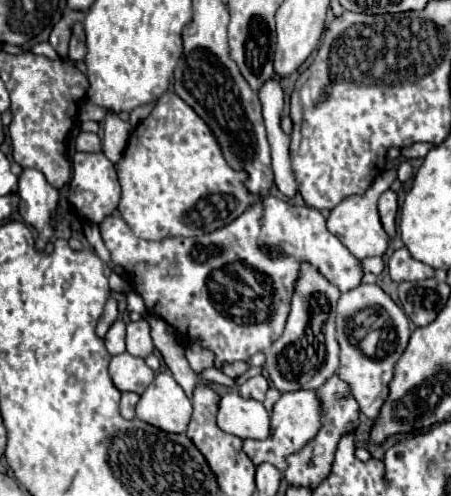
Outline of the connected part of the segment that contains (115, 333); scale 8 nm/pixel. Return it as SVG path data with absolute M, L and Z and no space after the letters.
M121 319L111 323L111 327L105 335L105 347L111 355L119 355L125 351L125 323Z

